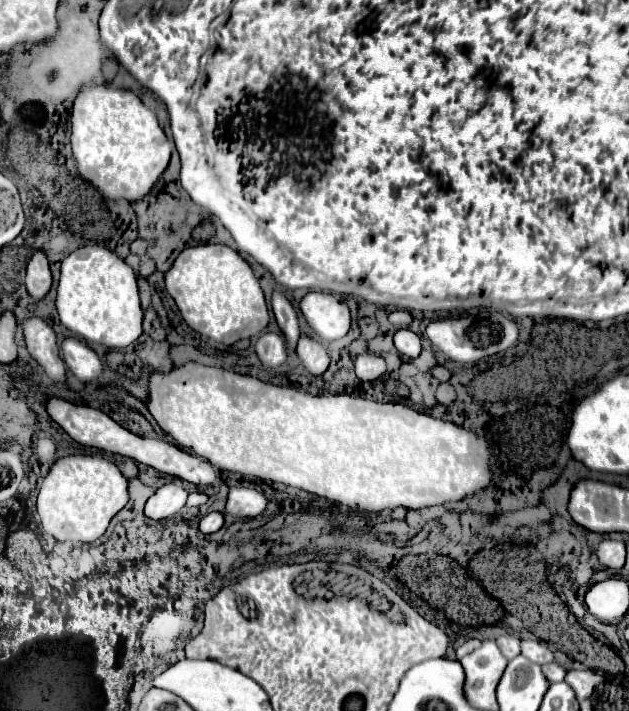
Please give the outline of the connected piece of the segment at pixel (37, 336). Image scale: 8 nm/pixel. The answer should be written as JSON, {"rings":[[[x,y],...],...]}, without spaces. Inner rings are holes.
{"rings":[[[39,317],[27,319],[23,323],[23,329],[29,355],[41,365],[49,379],[53,379],[55,383],[65,383],[65,363],[57,347],[55,331]]]}

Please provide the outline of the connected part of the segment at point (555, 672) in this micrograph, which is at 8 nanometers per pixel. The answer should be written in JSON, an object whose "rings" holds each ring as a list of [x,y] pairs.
{"rings":[[[547,663],[547,665],[543,665],[543,675],[547,677],[547,681],[549,681],[549,683],[563,681],[565,673],[567,673],[567,671],[565,671],[561,665],[557,665],[557,663]]]}

